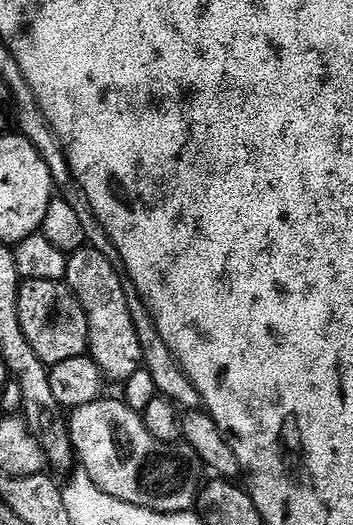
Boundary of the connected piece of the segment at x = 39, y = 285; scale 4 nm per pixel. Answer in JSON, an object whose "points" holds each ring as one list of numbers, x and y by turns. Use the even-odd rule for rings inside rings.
{"points":[[24,280,17,289,19,325,23,325,23,337,31,341,31,349,46,367,59,365,59,361,71,361,85,355,89,349,89,322,77,294,62,281]]}

